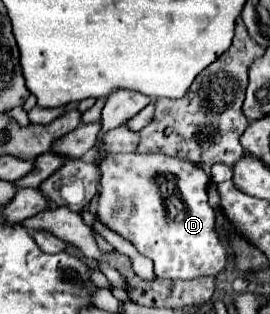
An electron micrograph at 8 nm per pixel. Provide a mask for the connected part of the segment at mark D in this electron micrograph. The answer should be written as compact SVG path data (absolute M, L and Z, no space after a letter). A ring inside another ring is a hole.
M126 154L104 156L100 164L100 196L96 218L154 262L158 278L192 280L198 276L218 276L226 270L228 252L222 236L216 230L216 212L208 204L206 172L192 160L172 158L166 154L148 154L148 158L126 158ZM154 174L174 178L174 200L164 198L160 190L146 190L158 186Z

